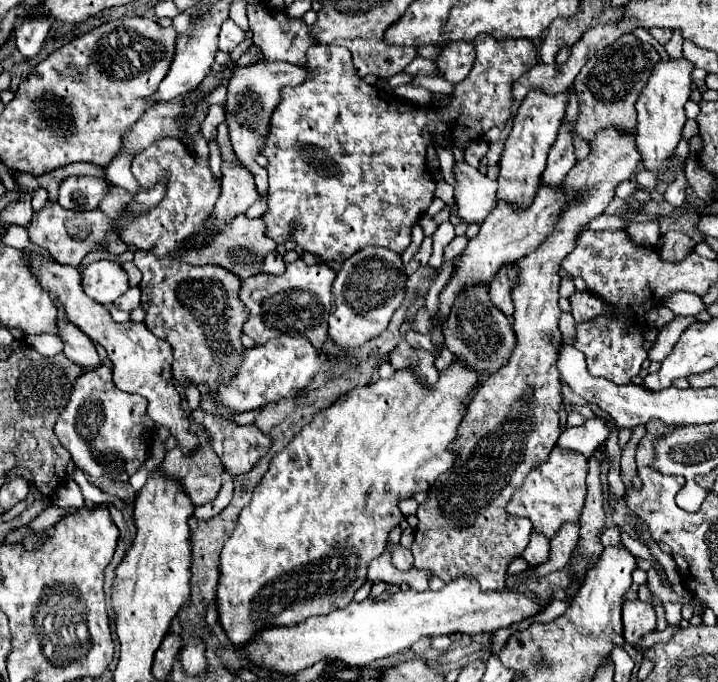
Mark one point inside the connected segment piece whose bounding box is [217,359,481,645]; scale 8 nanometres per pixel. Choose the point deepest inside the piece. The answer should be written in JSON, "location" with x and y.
{"location":[324,510]}

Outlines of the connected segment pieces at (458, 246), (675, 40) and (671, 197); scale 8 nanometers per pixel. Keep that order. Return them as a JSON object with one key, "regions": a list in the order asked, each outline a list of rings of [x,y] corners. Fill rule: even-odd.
{"regions":[[[[456,236],[444,250],[445,260],[454,260],[468,244],[466,236]]],[[[675,31],[673,37],[671,37],[671,41],[665,45],[665,51],[667,51],[667,55],[669,55],[671,59],[681,59],[681,57],[683,57],[683,55],[681,55],[681,43],[683,43],[681,31]]],[[[679,175],[665,191],[665,199],[675,205],[675,207],[683,207],[685,205],[685,189],[687,189],[687,179],[683,175]]]]}

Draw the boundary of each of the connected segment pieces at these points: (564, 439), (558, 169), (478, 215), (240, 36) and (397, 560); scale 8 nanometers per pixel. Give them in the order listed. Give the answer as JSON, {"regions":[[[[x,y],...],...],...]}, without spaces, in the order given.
{"regions":[[[[593,417],[593,419],[587,419],[579,427],[567,427],[555,445],[563,447],[565,451],[573,451],[573,453],[591,457],[593,451],[601,443],[605,443],[607,435],[609,435],[609,429],[605,427],[605,423],[599,417]]],[[[563,123],[561,131],[559,131],[559,137],[549,151],[547,169],[543,173],[543,183],[559,185],[575,163],[577,163],[577,159],[575,159],[575,153],[573,153],[573,139],[569,135],[567,123]]],[[[455,161],[453,177],[459,217],[463,217],[467,223],[481,225],[497,203],[497,181],[479,173],[479,169],[467,165],[465,161]]],[[[227,19],[222,24],[218,36],[218,49],[231,53],[243,39],[245,39],[245,31],[241,27],[237,27],[231,19]]],[[[397,545],[397,547],[391,549],[391,557],[393,557],[393,565],[395,565],[397,569],[401,569],[401,571],[413,569],[413,555],[411,555],[409,549]]]]}

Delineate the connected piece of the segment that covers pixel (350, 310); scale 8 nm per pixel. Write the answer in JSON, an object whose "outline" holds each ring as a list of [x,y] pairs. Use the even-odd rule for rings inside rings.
{"outline":[[[365,247],[343,261],[333,283],[333,309],[329,315],[329,337],[337,347],[361,347],[387,329],[391,315],[403,303],[407,281],[403,269],[401,257],[383,247]]]}

